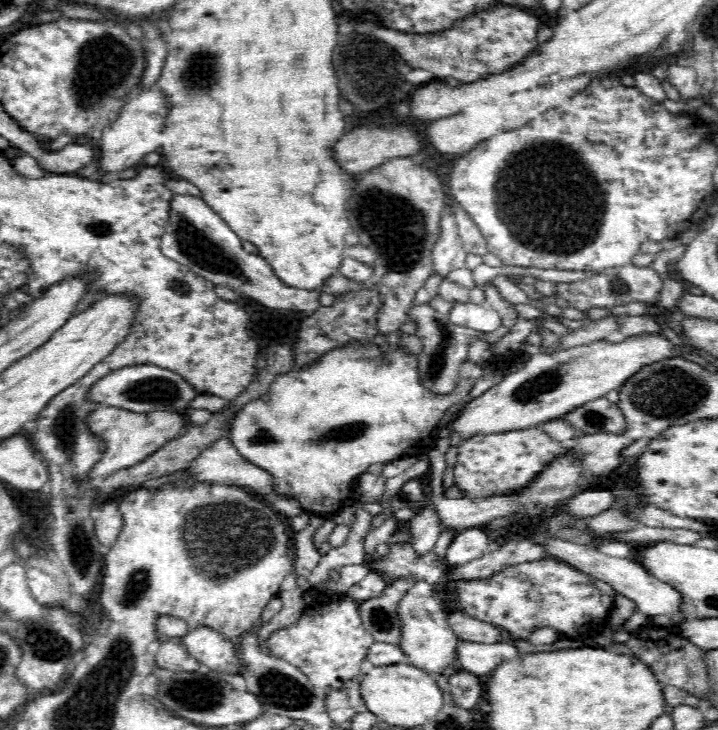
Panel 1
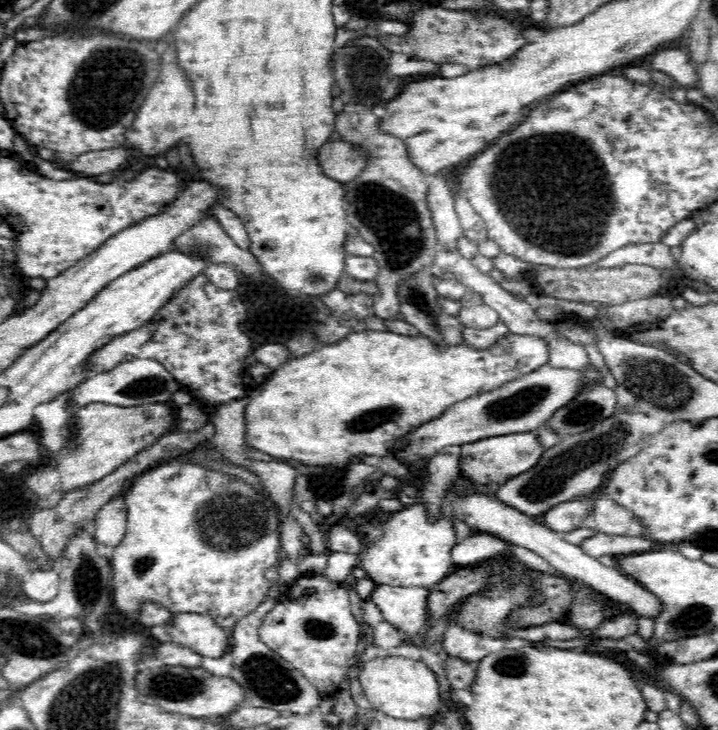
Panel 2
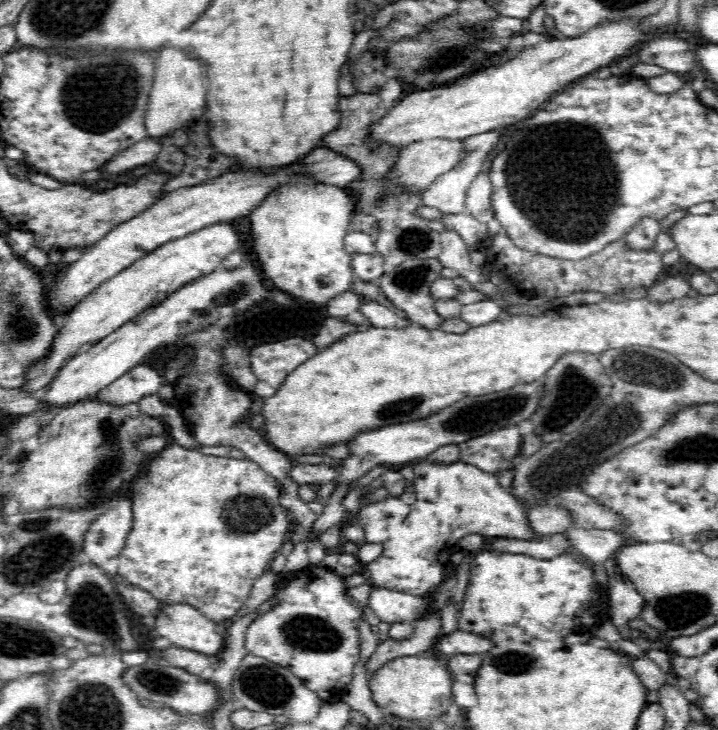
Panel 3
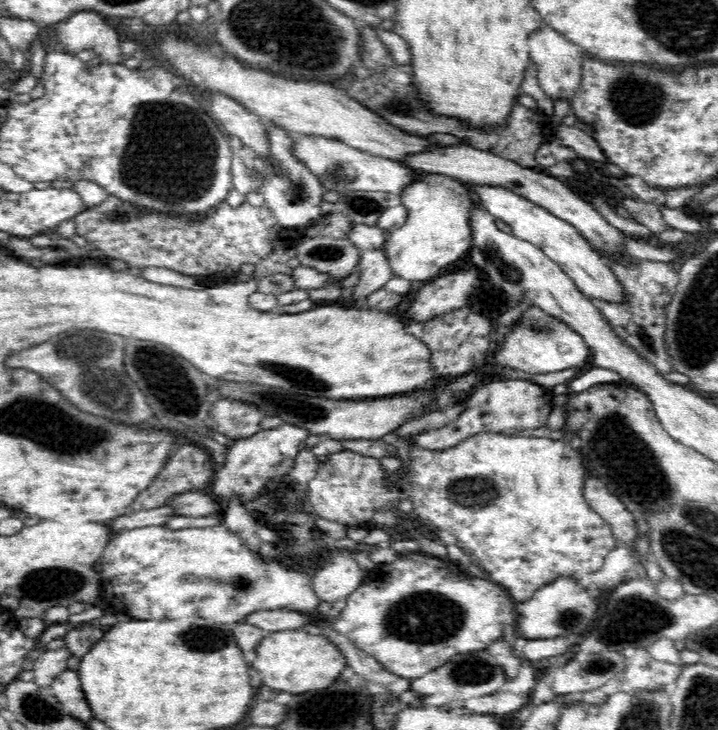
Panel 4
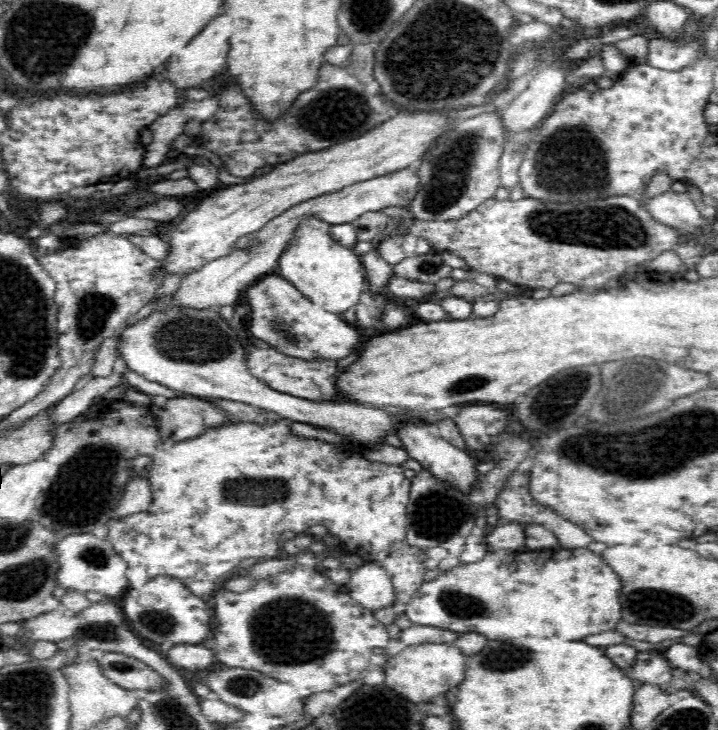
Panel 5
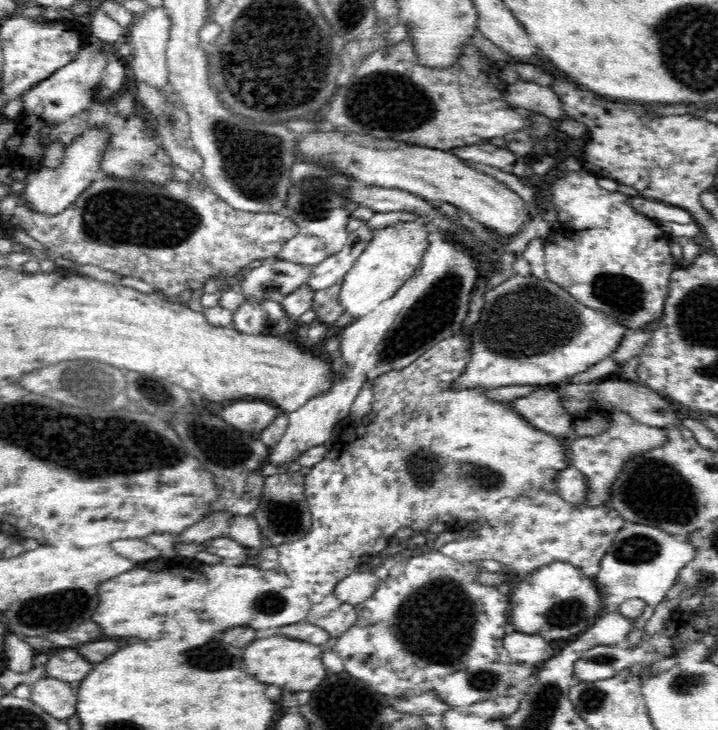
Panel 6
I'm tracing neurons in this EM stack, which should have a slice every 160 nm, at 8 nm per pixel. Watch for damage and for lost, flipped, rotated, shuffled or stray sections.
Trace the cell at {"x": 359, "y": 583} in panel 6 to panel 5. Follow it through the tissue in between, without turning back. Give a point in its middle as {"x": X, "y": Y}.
{"x": 370, "y": 586}

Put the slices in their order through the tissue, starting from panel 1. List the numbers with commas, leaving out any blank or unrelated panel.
1, 2, 3, 4, 5, 6

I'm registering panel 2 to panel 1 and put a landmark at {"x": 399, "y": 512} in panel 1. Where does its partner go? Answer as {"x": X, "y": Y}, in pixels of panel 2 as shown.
{"x": 400, "y": 508}

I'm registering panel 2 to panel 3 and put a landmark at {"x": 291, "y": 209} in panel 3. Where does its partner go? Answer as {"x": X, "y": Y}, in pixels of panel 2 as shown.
{"x": 288, "y": 209}

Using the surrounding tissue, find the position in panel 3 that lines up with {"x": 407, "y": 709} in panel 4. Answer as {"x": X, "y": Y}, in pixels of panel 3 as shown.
{"x": 317, "y": 726}

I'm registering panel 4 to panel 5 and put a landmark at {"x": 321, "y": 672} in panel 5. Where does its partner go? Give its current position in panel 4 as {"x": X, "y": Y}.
{"x": 404, "y": 655}

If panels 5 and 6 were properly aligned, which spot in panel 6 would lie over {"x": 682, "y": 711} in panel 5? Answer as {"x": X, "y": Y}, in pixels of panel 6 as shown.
{"x": 23, "y": 714}

